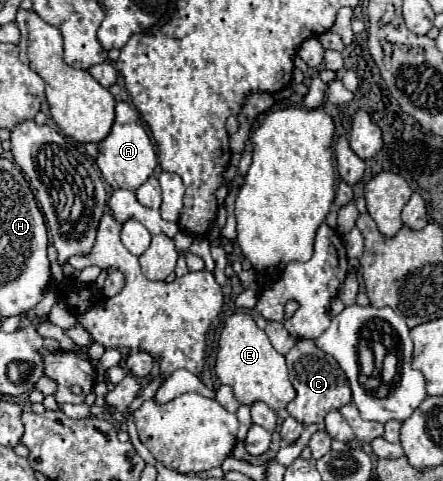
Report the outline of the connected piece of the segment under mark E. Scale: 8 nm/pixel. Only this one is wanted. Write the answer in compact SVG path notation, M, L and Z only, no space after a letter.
M234 313L232 317L226 319L216 355L216 375L222 385L232 387L234 397L242 405L262 401L272 411L280 411L296 397L296 391L288 379L288 367L284 355L280 355L272 347L268 335L246 313Z

